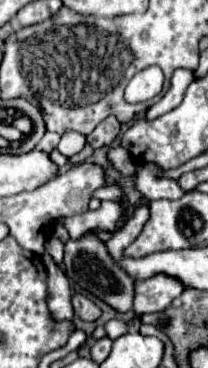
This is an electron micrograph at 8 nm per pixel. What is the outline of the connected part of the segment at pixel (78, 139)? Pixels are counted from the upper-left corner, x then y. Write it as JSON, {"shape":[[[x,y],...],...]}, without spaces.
{"shape":[[[71,130],[71,132],[65,132],[65,134],[61,136],[57,150],[59,150],[63,156],[73,156],[73,154],[81,152],[83,146],[85,146],[85,136]]]}

